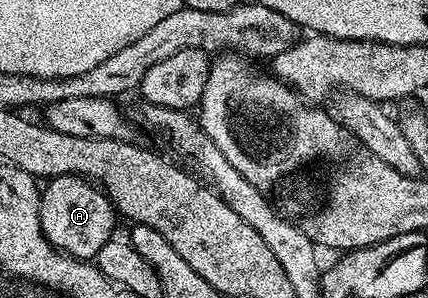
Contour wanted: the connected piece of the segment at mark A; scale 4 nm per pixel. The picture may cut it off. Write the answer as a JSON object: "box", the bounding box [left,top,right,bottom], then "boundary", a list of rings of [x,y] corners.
{"box":[39,174,117,260],"boundary":[[[66,174],[50,179],[39,195],[39,215],[43,234],[51,245],[72,258],[93,260],[116,233],[117,211],[107,199],[107,191],[87,178]]]}

